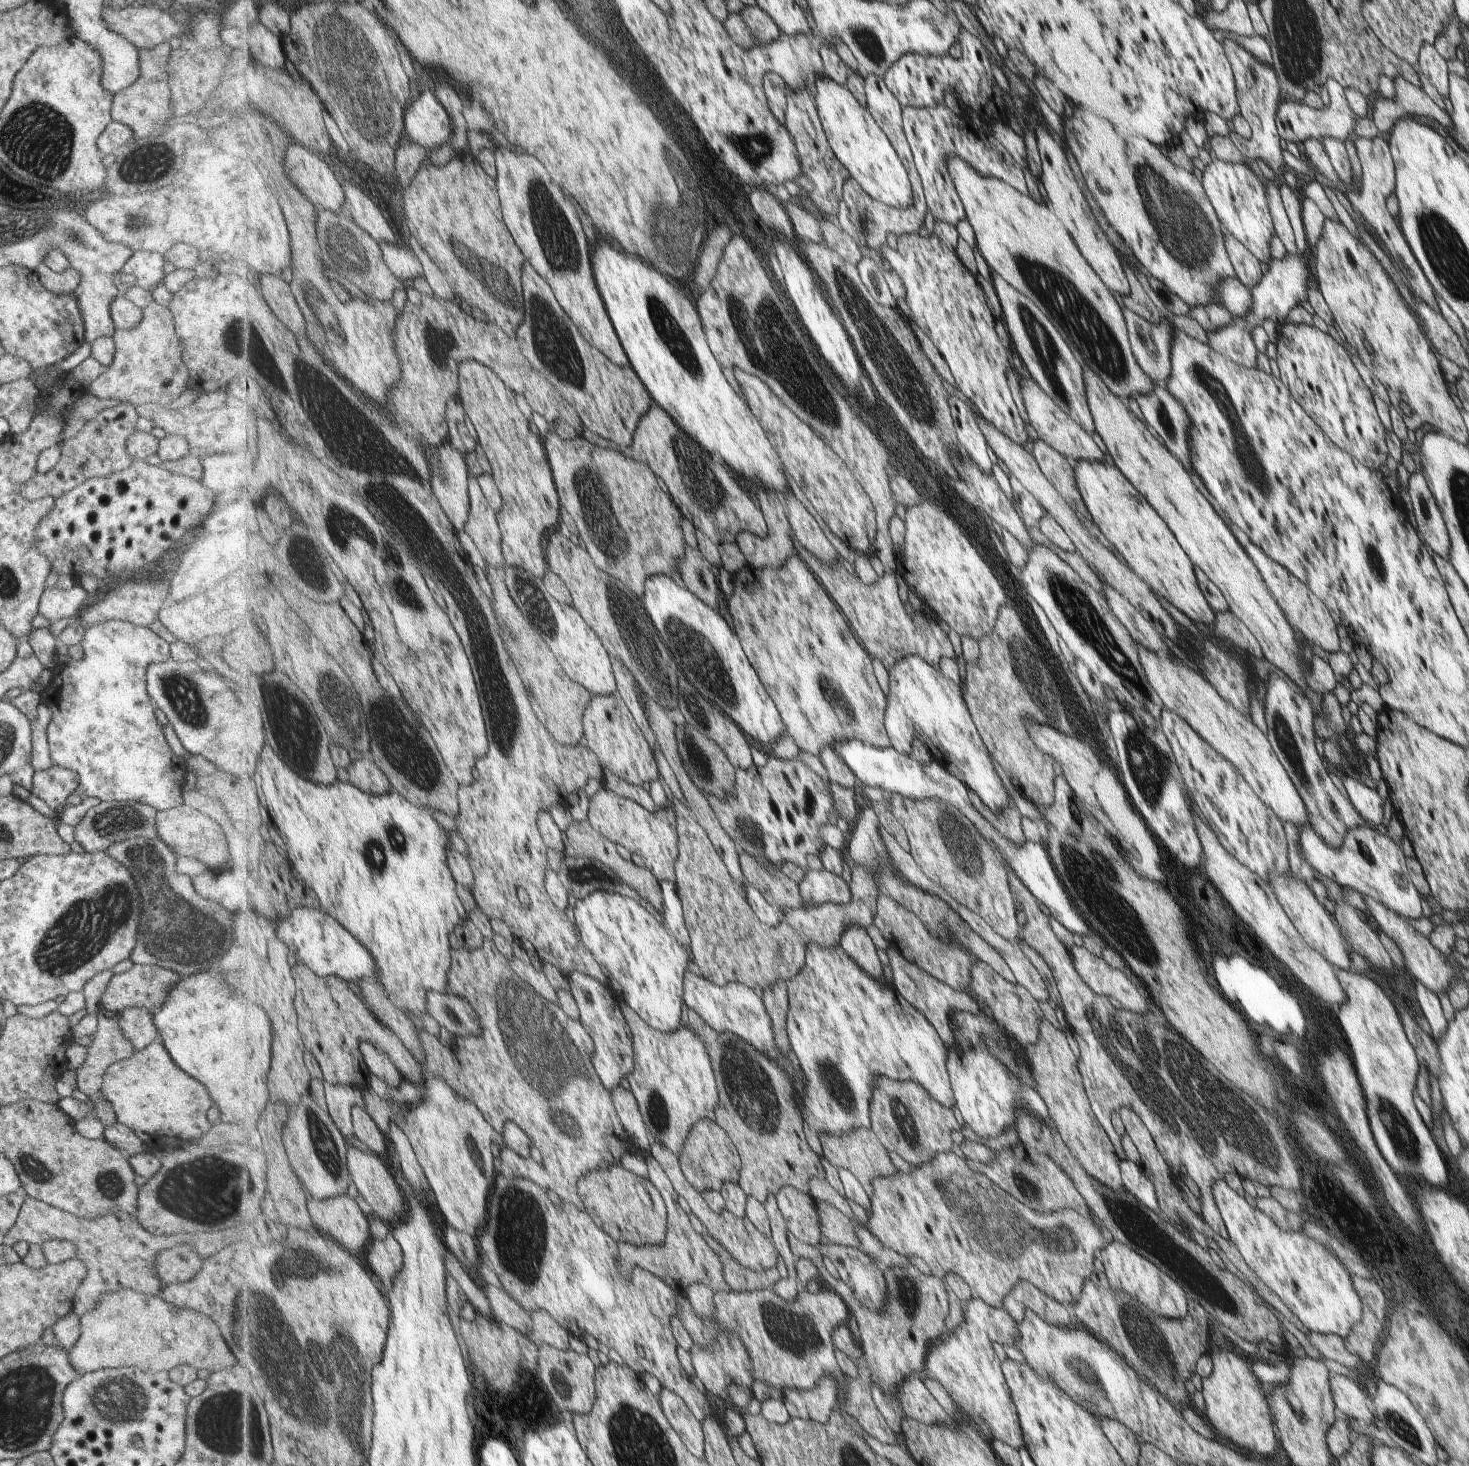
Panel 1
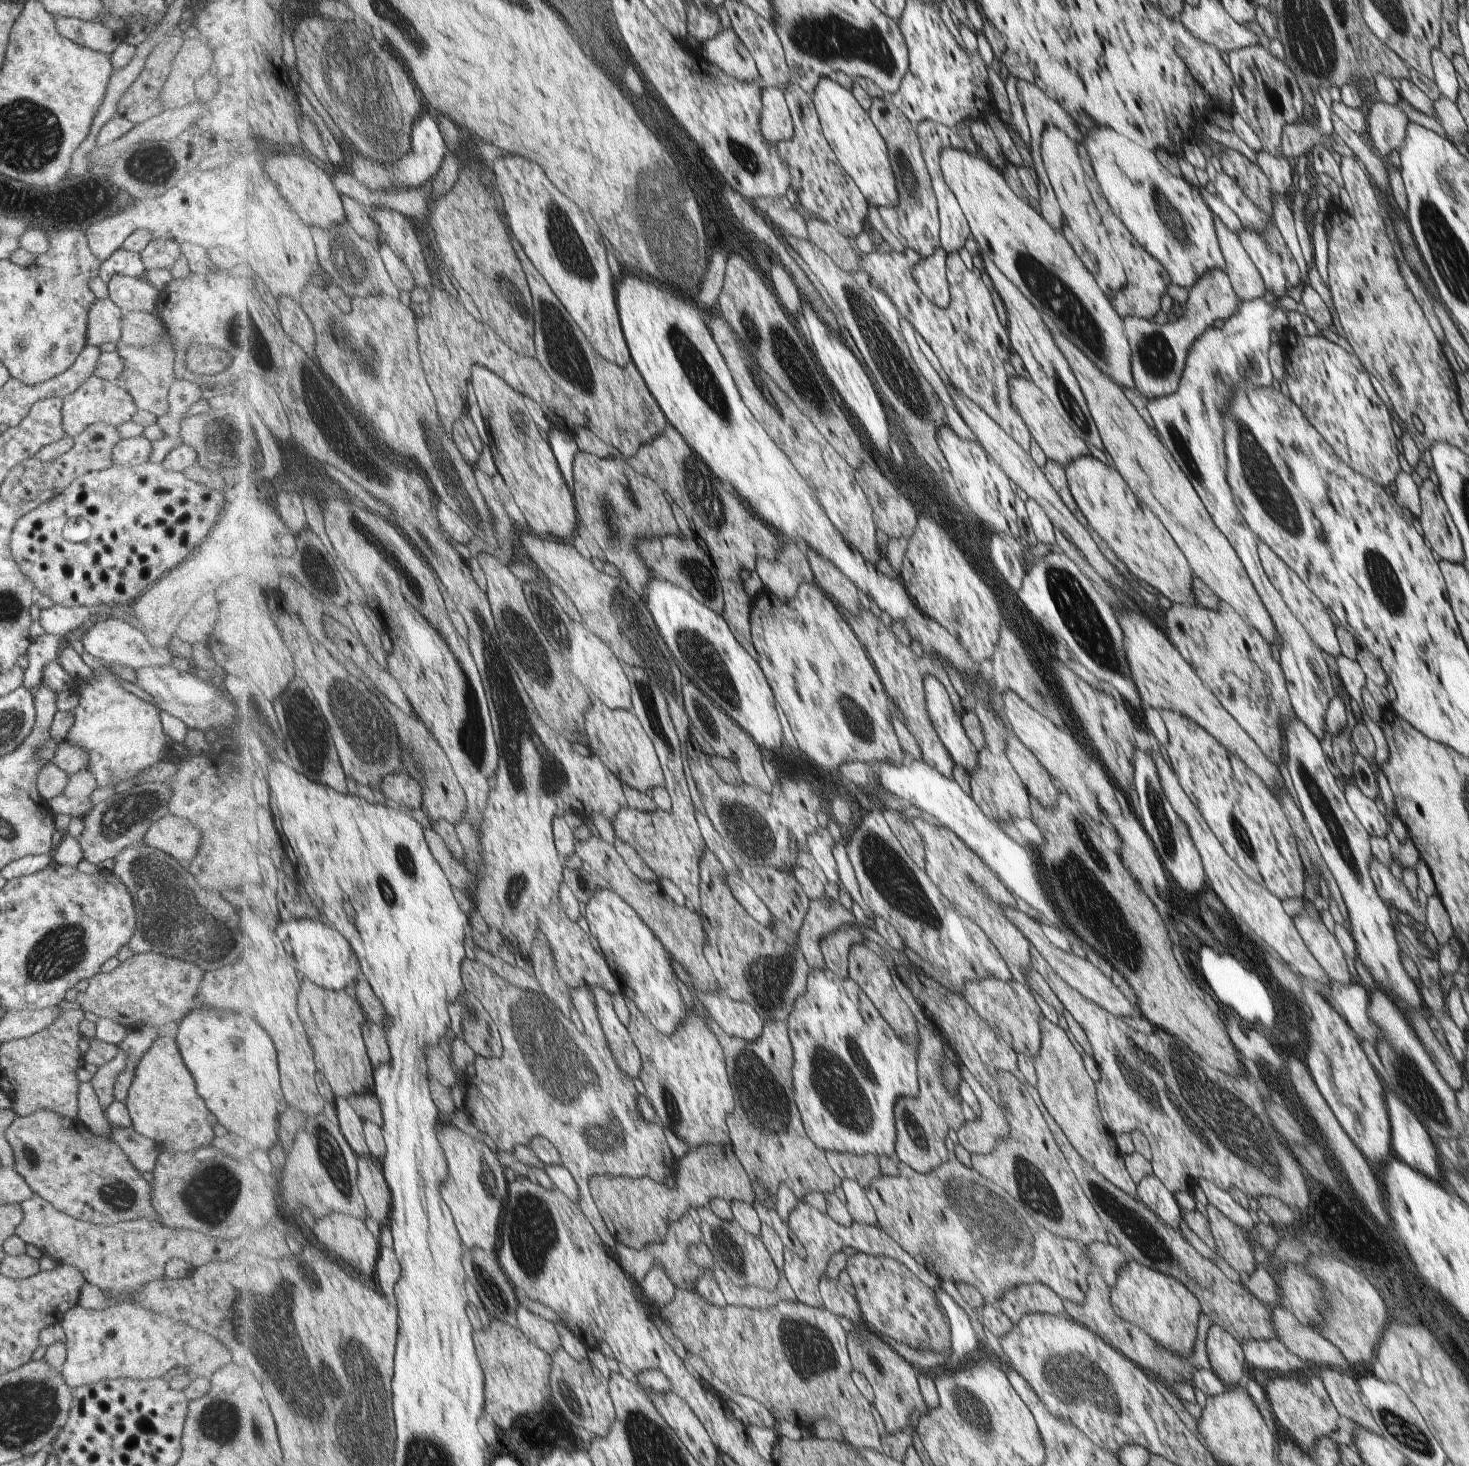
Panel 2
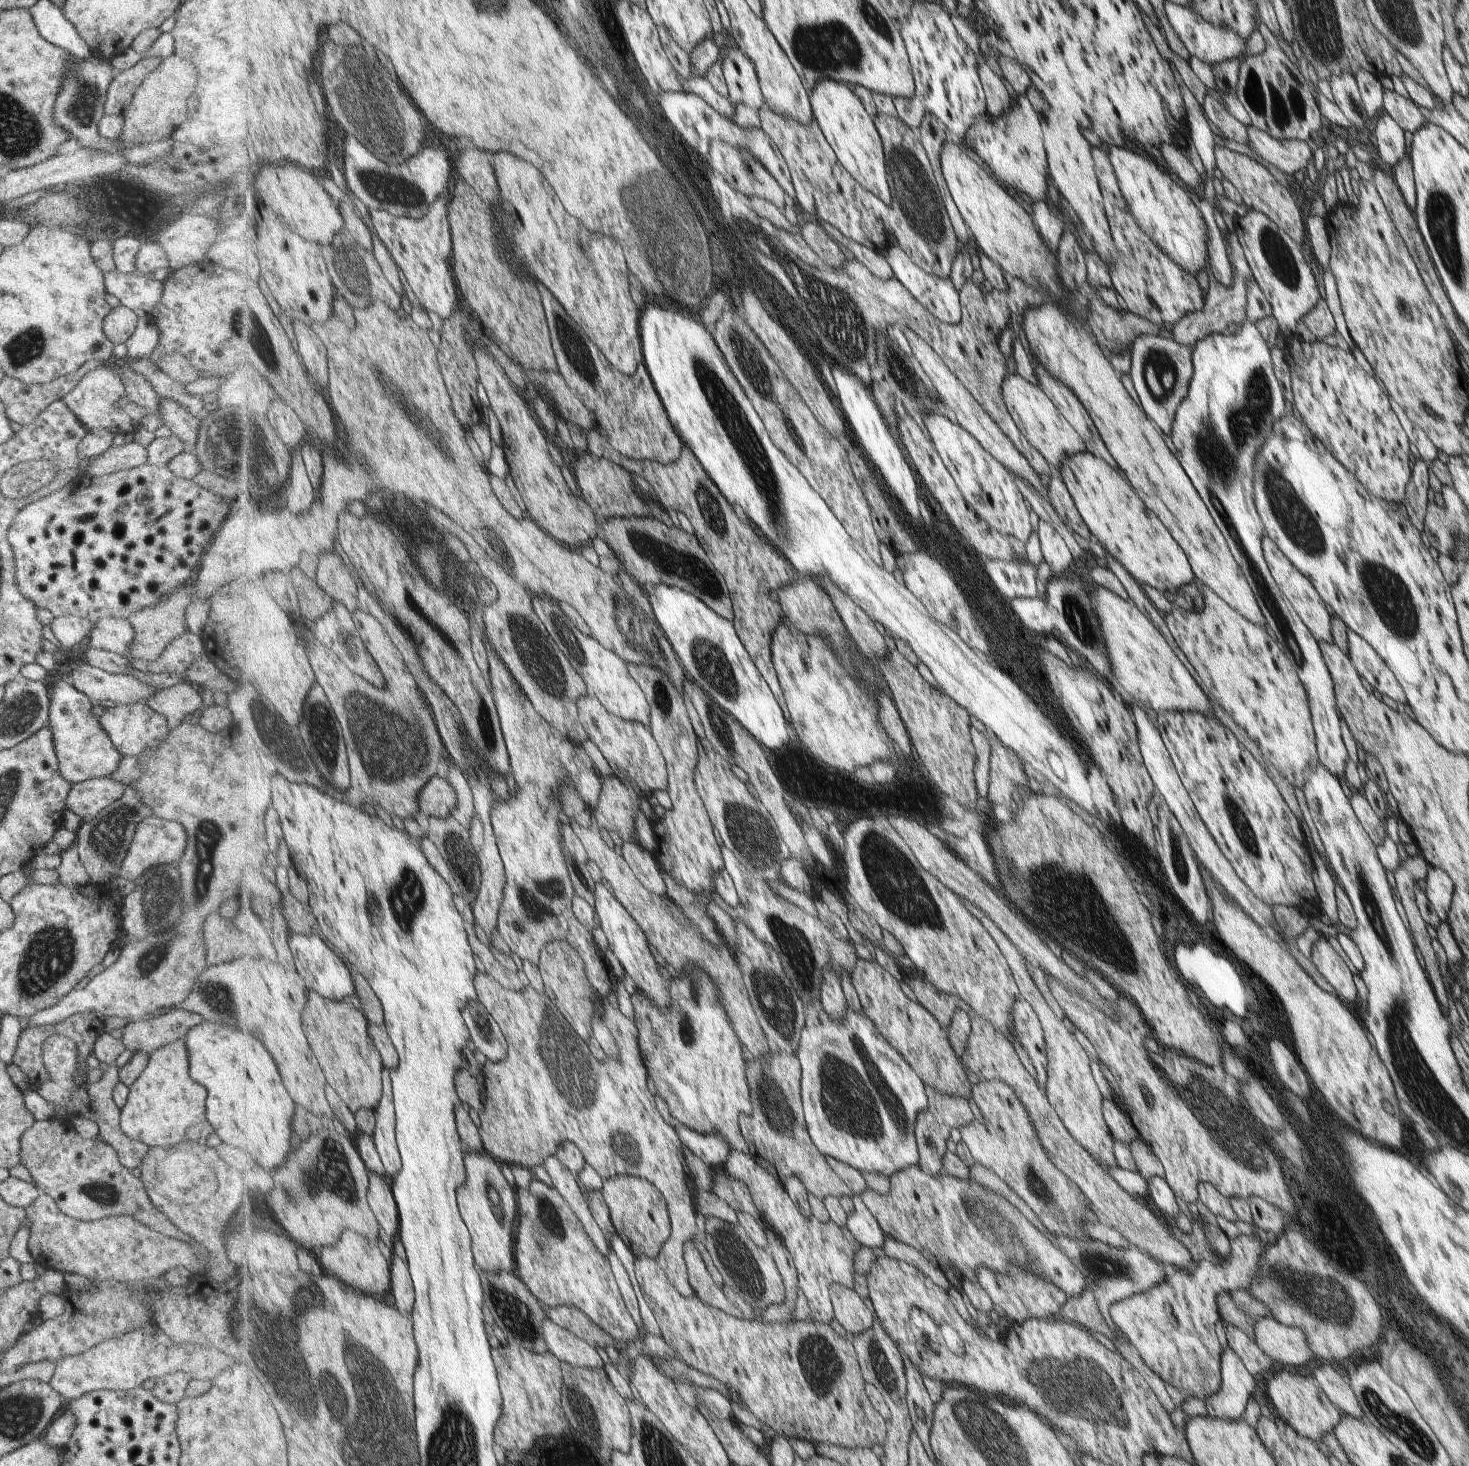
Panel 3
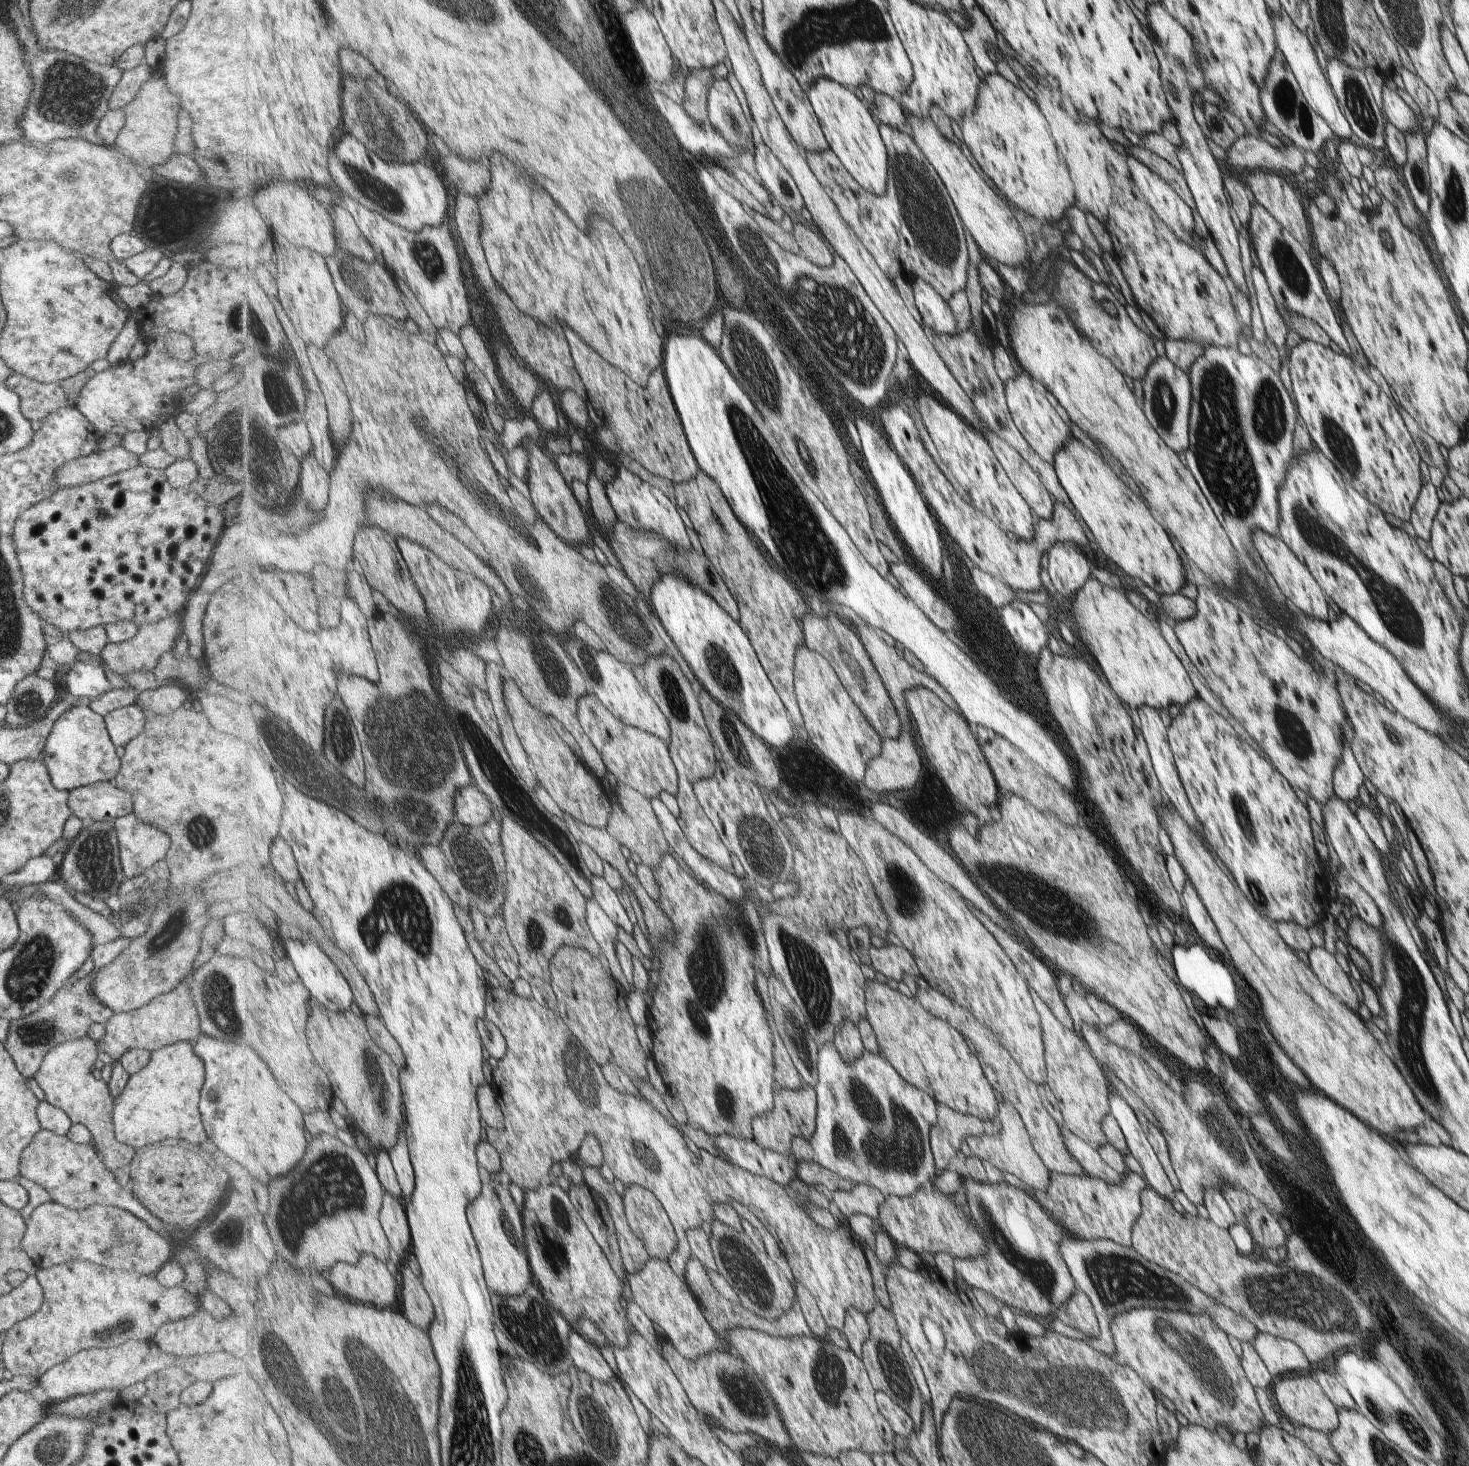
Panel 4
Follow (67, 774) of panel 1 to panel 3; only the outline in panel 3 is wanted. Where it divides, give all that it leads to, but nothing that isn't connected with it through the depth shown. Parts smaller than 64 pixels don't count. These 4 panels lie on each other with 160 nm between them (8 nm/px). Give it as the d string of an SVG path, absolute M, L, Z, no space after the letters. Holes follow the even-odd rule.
M109 777L89 779L71 785L64 804L81 820L95 816L102 808L121 798L125 786Z

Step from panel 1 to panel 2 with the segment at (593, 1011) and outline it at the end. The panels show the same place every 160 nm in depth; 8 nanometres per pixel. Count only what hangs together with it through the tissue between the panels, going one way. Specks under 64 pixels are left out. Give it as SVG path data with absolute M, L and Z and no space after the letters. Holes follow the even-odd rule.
M591 987L589 990L596 996L598 1013L619 1066L638 1077L644 1069L643 1052L637 1046L632 1032L618 1017L613 995L603 987Z

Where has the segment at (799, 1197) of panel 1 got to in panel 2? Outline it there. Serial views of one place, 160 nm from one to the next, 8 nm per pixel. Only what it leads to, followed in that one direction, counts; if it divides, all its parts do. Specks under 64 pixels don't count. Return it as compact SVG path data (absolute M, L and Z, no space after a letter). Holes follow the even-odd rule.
M801 1200L789 1216L789 1228L793 1230L807 1252L807 1258L803 1259L795 1250L791 1250L791 1248L785 1249L786 1265L783 1266L782 1273L789 1280L791 1288L795 1289L795 1296L797 1296L799 1303L818 1309L825 1309L820 1291L821 1280L824 1279L826 1272L829 1270L829 1263L833 1255L841 1253L841 1250L845 1250L849 1246L868 1255L878 1257L889 1255L896 1258L905 1264L911 1272L915 1273L921 1281L924 1281L929 1288L932 1288L934 1291L937 1291L939 1288L939 1282L937 1281L939 1278L935 1274L930 1273L923 1265L920 1265L913 1257L910 1257L905 1252L905 1248L897 1243L896 1240L893 1240L879 1226L862 1225L855 1221L853 1226L846 1227L835 1222L828 1214L819 1212L805 1200Z

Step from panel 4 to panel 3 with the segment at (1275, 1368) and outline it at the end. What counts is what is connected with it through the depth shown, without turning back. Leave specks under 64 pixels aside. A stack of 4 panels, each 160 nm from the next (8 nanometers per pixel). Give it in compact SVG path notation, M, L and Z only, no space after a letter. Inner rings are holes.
M1269 1316L1259 1317L1254 1320L1253 1334L1258 1349L1272 1362L1299 1368L1315 1360L1304 1334L1295 1326L1283 1326Z

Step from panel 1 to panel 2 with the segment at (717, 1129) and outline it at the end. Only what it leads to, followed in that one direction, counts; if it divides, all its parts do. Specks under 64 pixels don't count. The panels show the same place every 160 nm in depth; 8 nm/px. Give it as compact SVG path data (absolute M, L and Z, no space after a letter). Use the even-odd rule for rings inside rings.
M701 1145L694 1148L679 1161L676 1172L677 1189L668 1188L665 1183L658 1183L649 1177L632 1178L627 1176L597 1176L589 1178L590 1188L602 1218L614 1237L624 1245L634 1249L644 1249L651 1243L665 1242L669 1227L675 1221L680 1221L689 1212L689 1207L710 1207L712 1198L725 1199L729 1204L733 1201L755 1204L756 1194L751 1188L751 1180L746 1168L731 1145Z

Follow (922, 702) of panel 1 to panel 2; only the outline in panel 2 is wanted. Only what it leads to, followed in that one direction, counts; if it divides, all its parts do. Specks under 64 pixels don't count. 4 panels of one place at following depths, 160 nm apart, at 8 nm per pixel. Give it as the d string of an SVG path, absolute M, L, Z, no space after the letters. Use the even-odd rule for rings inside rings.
M929 675L922 679L922 687L926 698L926 711L937 736L954 764L968 773L971 772L979 763L978 754L971 742L965 738L961 722L953 711L945 688L939 680Z

